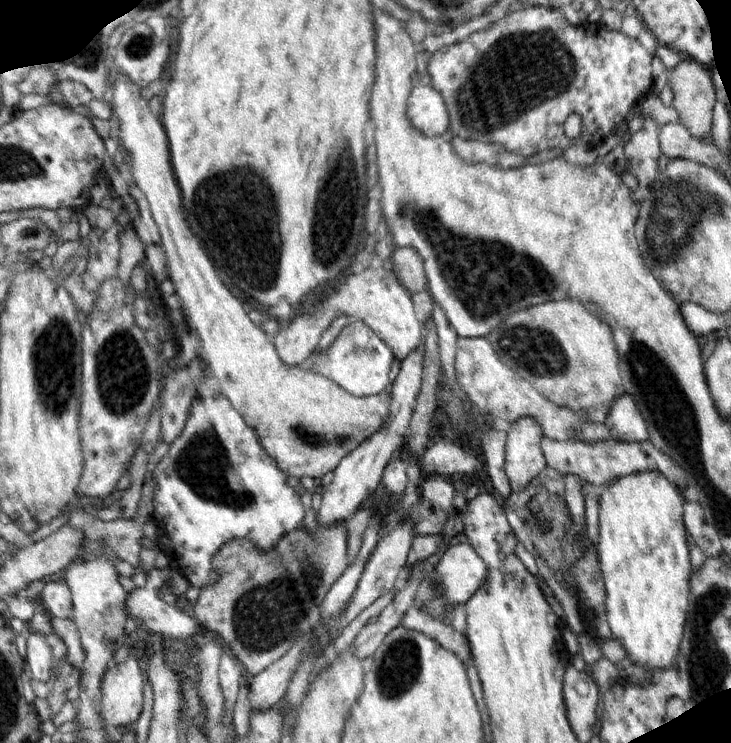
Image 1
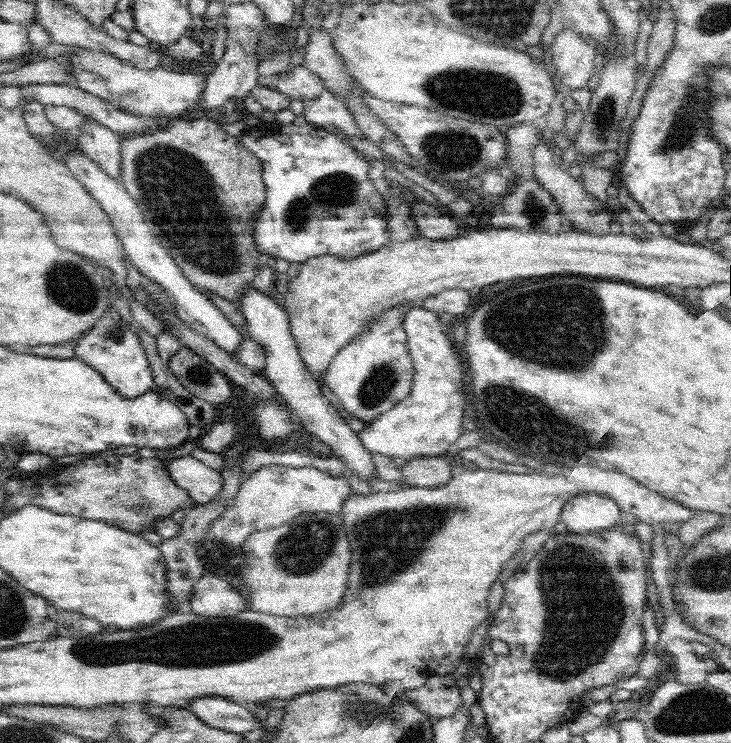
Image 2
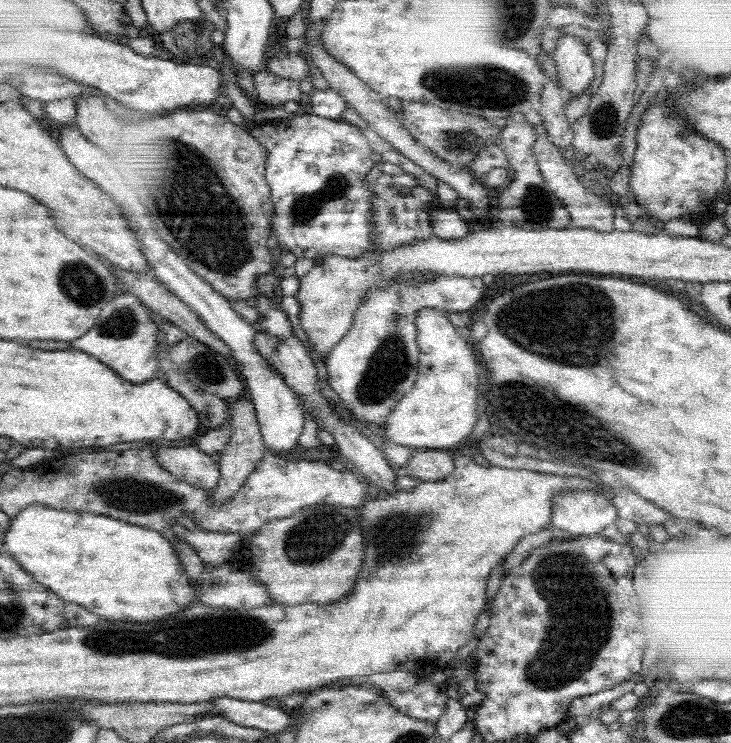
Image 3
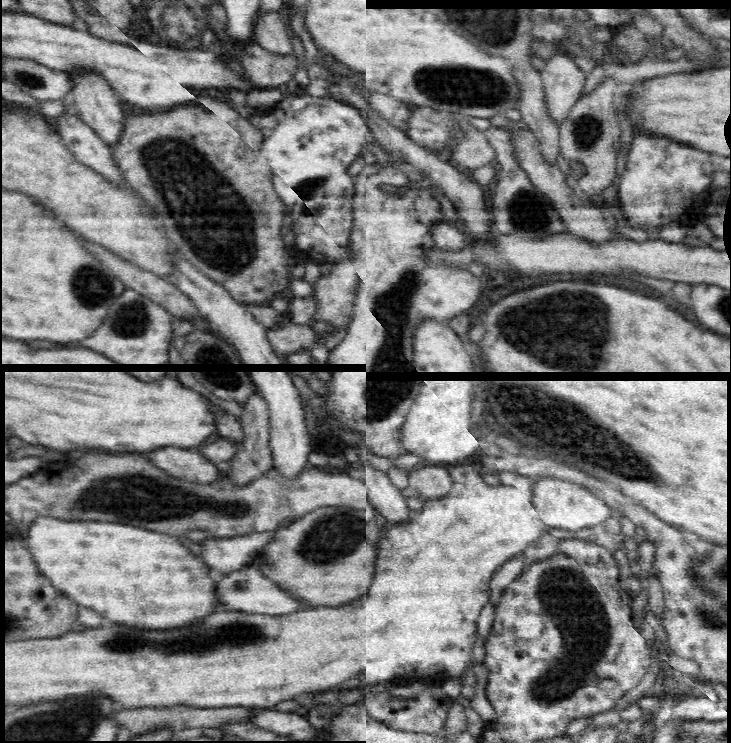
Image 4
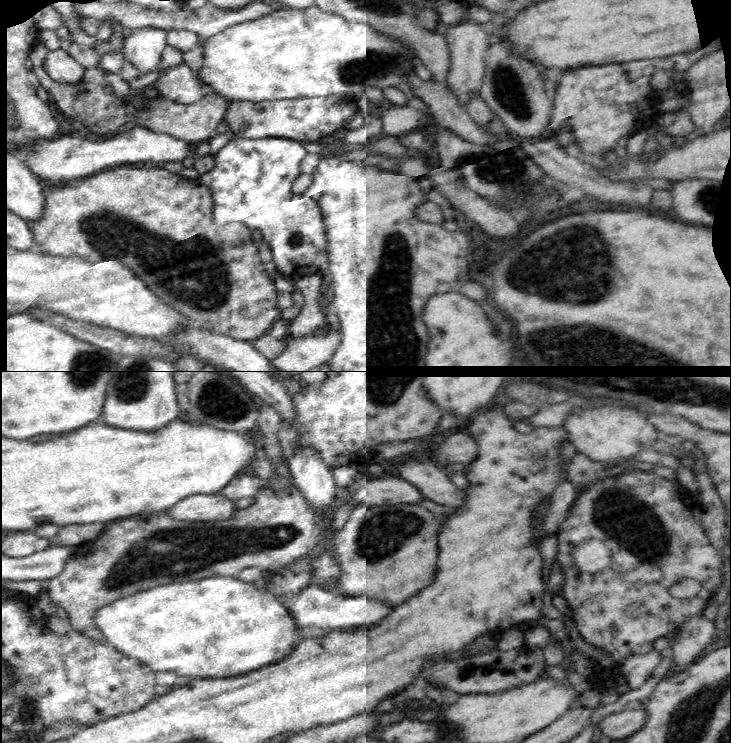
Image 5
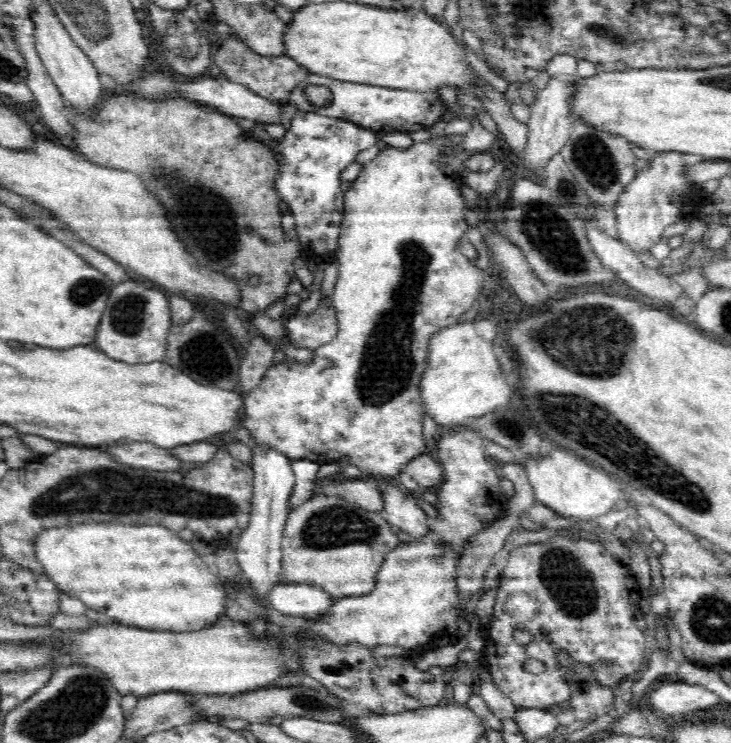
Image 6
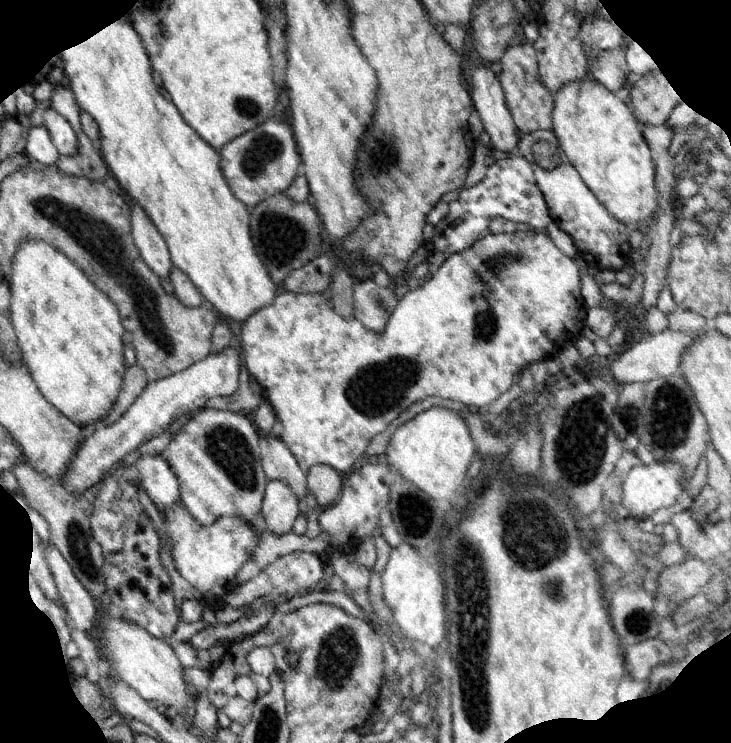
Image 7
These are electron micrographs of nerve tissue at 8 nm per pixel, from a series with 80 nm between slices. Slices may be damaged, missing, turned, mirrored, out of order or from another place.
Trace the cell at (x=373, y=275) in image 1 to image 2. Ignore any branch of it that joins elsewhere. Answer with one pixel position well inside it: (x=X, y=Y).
(x=427, y=423)

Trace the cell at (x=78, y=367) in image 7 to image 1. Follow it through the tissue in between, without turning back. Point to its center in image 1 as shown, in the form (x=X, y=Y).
(x=643, y=554)

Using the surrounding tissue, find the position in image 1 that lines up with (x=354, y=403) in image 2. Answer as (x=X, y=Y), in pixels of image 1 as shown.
(x=383, y=364)

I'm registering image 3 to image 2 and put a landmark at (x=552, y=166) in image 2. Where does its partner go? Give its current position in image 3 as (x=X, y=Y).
(x=558, y=159)

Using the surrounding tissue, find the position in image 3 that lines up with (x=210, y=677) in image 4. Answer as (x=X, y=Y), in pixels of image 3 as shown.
(x=199, y=672)

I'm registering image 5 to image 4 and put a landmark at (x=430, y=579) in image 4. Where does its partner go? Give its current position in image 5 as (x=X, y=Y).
(x=488, y=539)

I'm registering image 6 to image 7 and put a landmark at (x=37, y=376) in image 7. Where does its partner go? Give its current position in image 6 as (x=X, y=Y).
(x=158, y=626)

